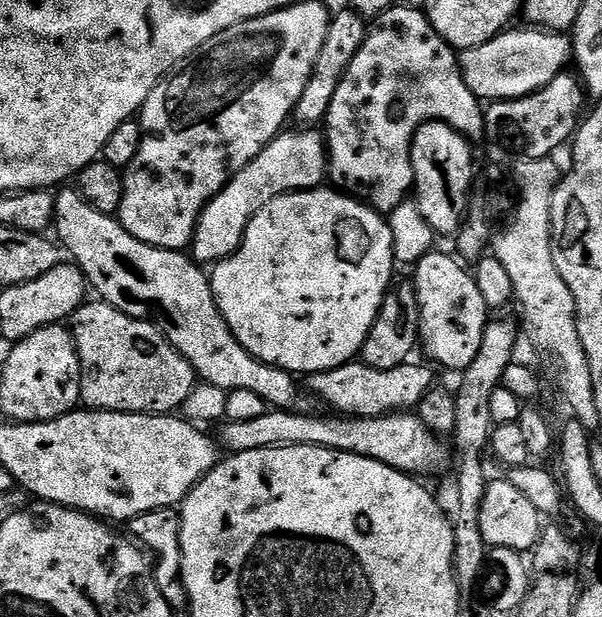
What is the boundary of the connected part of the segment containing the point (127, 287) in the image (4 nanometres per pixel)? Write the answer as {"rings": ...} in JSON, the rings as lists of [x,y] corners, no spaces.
{"rings":[[[75,189],[63,190],[55,195],[55,237],[103,301],[126,316],[157,326],[169,344],[194,367],[200,382],[214,384],[220,392],[254,392],[269,407],[278,410],[297,409],[300,402],[297,379],[287,370],[258,361],[242,348],[214,300],[209,275],[205,271],[203,274],[200,271],[203,269],[187,253],[163,250],[130,236],[120,221],[98,212]]]}

